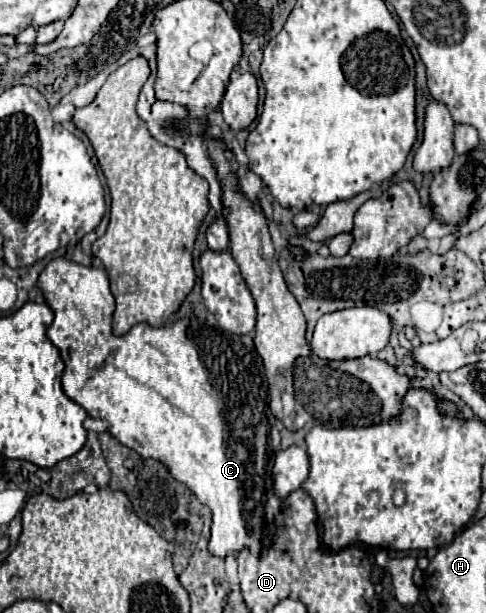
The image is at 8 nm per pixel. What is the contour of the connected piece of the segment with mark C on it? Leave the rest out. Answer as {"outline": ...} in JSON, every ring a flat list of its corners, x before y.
{"outline":[[54,258,44,268,38,288,54,312,48,338,60,350,66,364,62,374,66,396,80,404,88,416,104,418,118,442,130,446,142,458,162,462,172,478,188,486,210,508,212,536,208,550,212,556,238,556,244,548,260,556,270,548,276,532,274,520,286,510,284,500,272,492,272,466,280,450,280,432,268,408,268,382,252,336,228,334,196,316,178,318,174,324,160,328,138,324,132,332,116,336,112,332,115,298,106,272,66,258]]}

